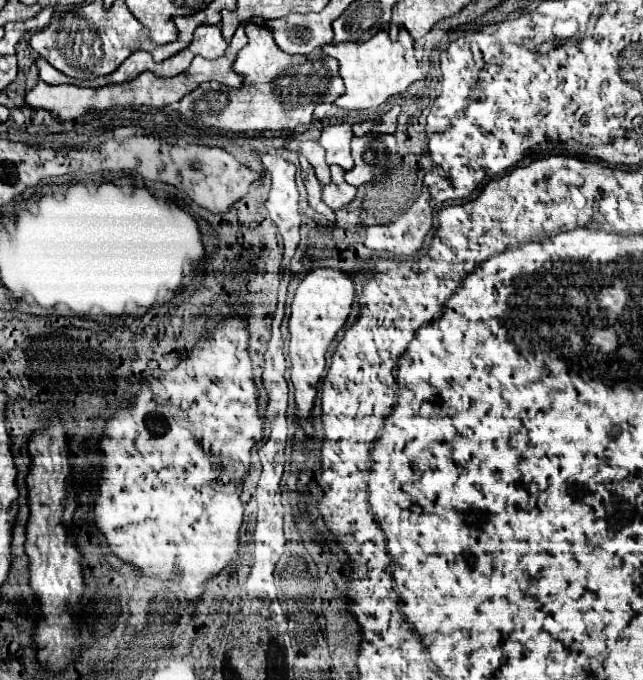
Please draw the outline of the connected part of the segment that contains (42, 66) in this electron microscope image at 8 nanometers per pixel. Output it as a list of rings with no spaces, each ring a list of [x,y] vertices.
[[[37,60],[37,68],[39,68],[39,74],[41,74],[41,80],[45,84],[75,84],[75,86],[81,86],[81,80],[73,80],[69,76],[65,76],[63,72],[57,72],[51,64],[47,64],[45,60]]]

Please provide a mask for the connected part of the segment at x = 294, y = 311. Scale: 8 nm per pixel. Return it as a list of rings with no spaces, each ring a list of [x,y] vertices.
[[[315,268],[305,274],[299,284],[293,304],[291,304],[291,320],[289,320],[289,360],[293,366],[293,386],[295,386],[295,402],[297,402],[297,418],[307,434],[313,432],[311,424],[311,408],[317,396],[317,384],[325,372],[325,352],[335,338],[335,334],[347,322],[351,312],[351,304],[355,298],[353,280],[333,268]]]

